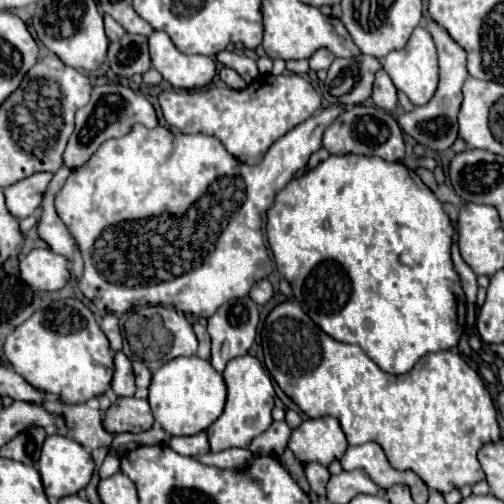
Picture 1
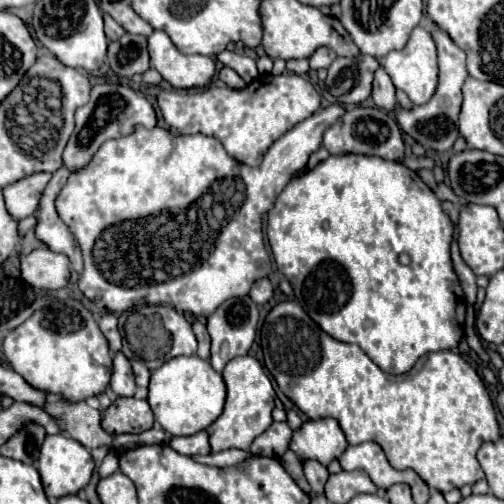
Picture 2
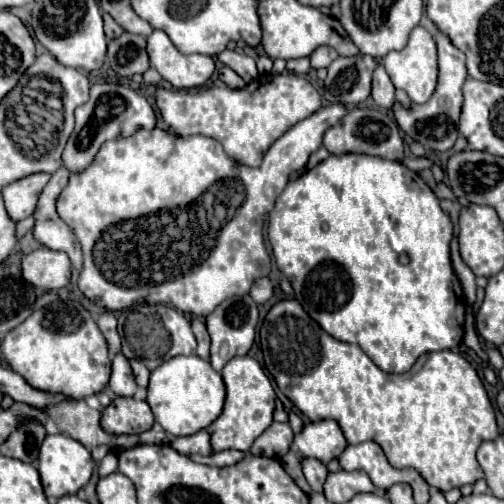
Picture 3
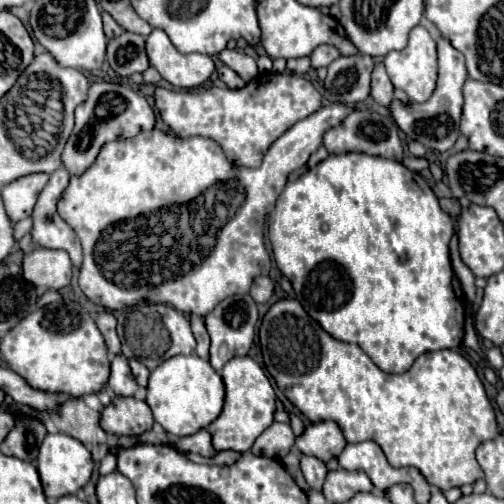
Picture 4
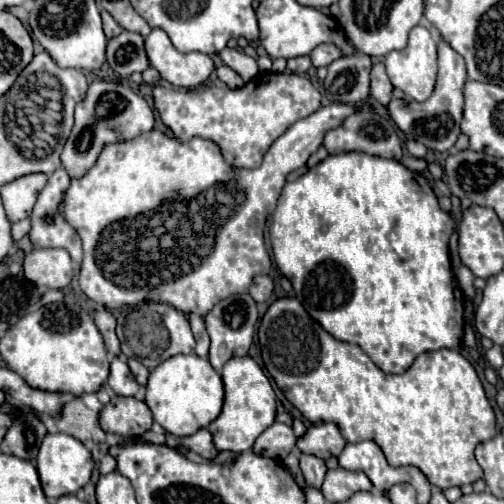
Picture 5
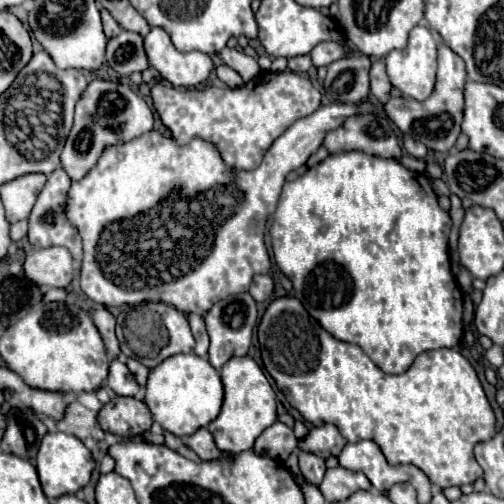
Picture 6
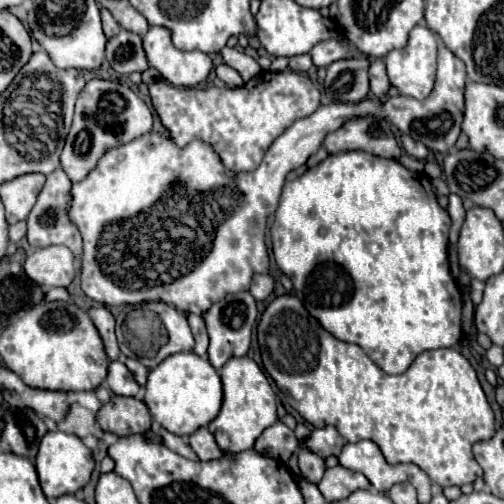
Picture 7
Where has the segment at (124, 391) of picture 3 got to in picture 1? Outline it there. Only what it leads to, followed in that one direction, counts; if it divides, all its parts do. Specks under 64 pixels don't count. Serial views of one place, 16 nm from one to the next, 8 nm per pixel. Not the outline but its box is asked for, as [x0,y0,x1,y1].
[110,352,137,397]

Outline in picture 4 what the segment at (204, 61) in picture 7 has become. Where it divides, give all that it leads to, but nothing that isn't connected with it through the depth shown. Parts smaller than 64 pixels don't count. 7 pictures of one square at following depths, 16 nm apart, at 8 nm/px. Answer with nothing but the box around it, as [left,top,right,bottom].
[146,28,214,88]

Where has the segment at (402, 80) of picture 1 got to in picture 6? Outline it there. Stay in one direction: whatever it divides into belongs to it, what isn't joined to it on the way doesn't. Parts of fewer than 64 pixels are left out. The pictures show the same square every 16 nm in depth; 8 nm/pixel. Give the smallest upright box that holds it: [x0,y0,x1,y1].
[384,26,438,100]

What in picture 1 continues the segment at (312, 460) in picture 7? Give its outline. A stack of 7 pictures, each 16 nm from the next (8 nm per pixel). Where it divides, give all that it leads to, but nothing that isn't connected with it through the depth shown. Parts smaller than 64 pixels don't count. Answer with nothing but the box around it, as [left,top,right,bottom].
[304,462,330,496]

